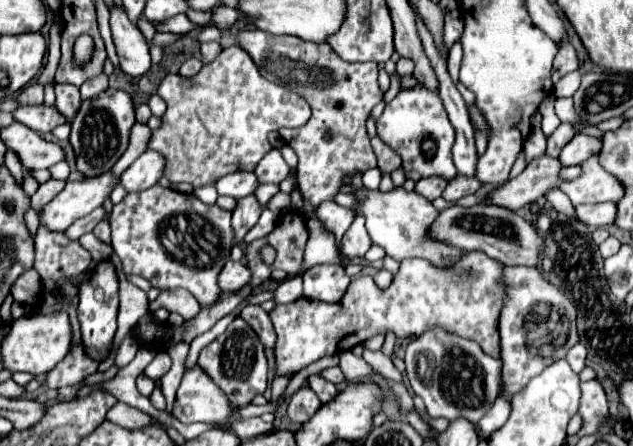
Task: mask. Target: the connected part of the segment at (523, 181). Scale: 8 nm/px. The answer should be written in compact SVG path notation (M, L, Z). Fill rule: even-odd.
M544 153L532 159L518 177L510 179L506 185L492 191L484 203L516 211L524 205L540 201L548 189L560 185L560 179L558 179L560 167L562 165L558 163L558 159L548 157Z

